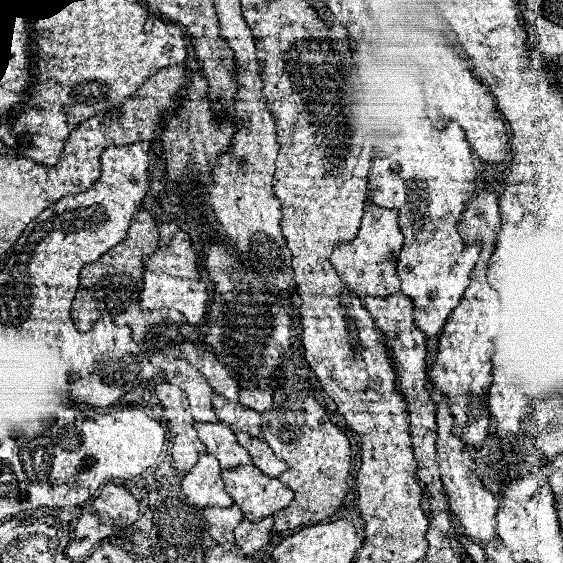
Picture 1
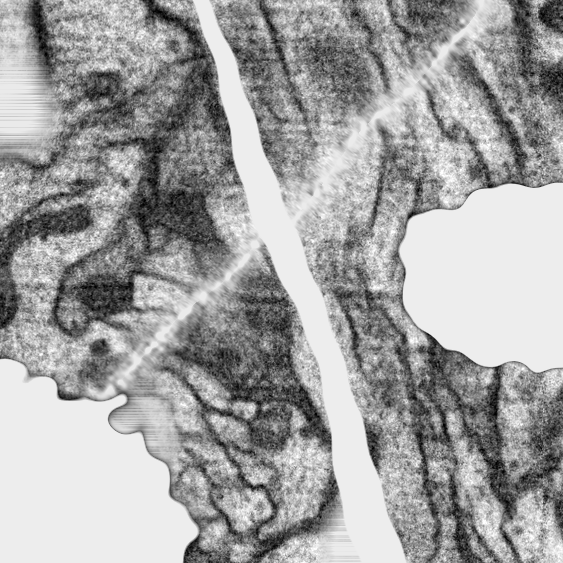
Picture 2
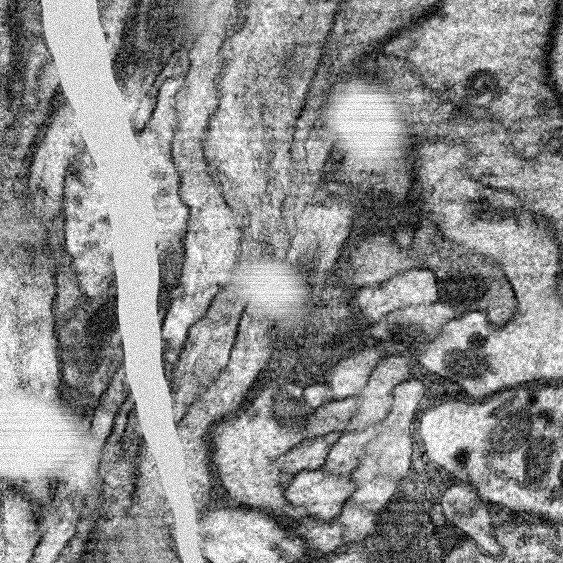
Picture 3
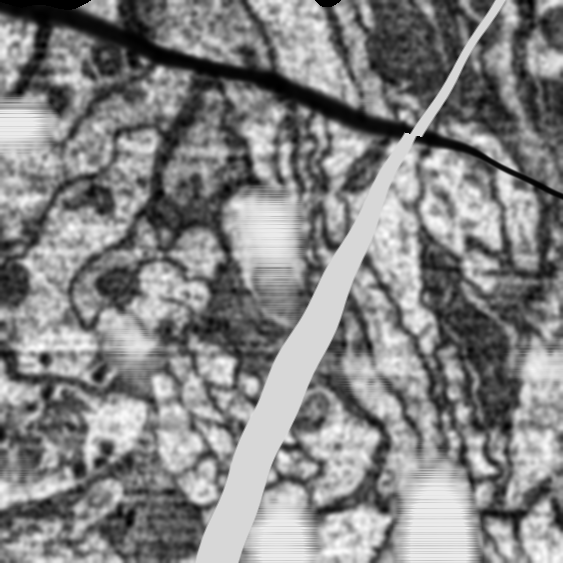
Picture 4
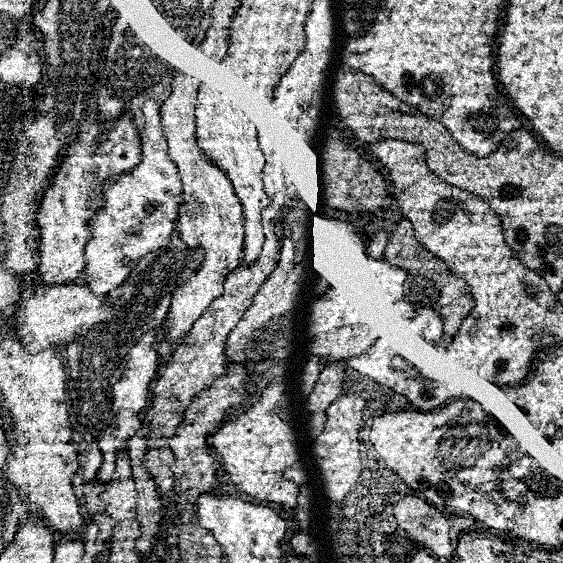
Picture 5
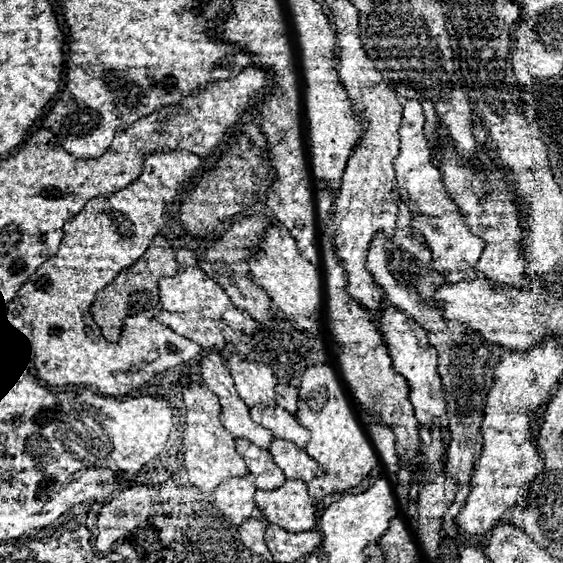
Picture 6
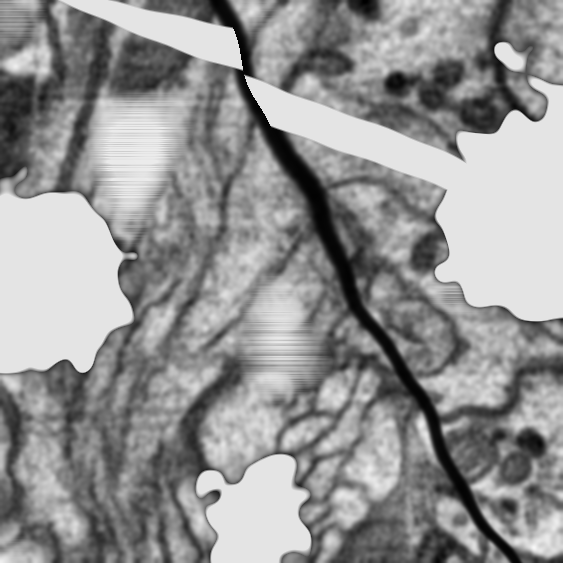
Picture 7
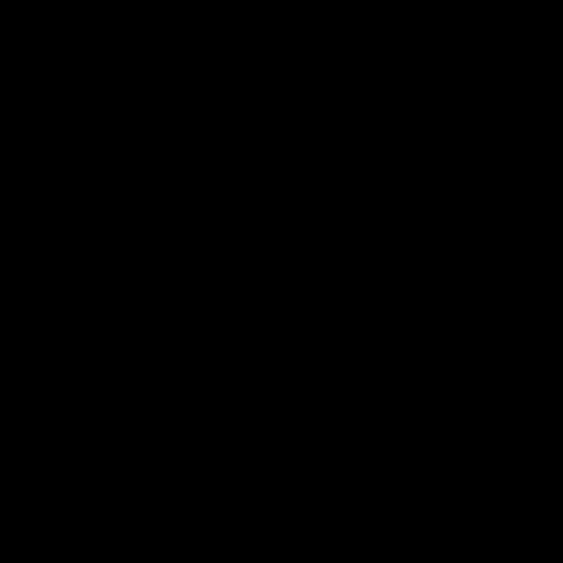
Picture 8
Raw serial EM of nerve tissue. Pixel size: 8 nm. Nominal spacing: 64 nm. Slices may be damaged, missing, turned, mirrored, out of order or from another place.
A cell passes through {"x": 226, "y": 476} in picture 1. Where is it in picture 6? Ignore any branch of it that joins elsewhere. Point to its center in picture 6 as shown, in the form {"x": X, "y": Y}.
{"x": 289, "y": 507}

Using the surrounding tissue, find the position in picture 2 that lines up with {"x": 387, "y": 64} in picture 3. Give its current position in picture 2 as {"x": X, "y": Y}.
{"x": 198, "y": 67}

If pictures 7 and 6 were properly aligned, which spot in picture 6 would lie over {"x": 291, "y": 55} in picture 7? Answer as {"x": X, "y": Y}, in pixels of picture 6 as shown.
{"x": 277, "y": 53}

